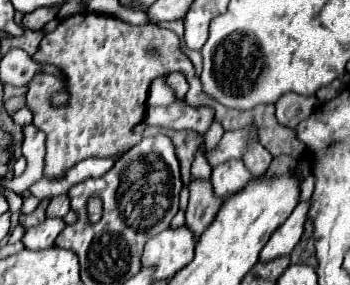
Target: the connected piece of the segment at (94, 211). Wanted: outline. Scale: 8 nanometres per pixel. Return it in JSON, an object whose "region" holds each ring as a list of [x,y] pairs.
{"region":[[[91,195],[89,203],[87,203],[87,219],[93,219],[93,223],[97,223],[101,219],[101,203],[97,195]]]}

